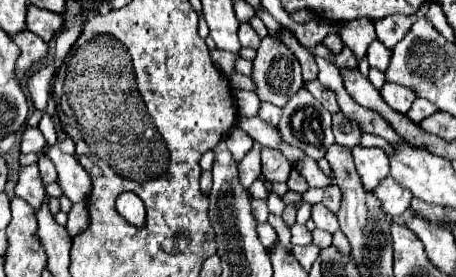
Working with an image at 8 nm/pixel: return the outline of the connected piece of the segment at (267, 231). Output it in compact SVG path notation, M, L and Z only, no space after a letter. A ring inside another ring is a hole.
M269 223L259 225L259 227L257 227L257 233L259 233L259 239L261 239L261 243L263 243L265 247L269 247L271 243L275 243L275 239L277 239L277 233L275 233L275 229L273 229Z

